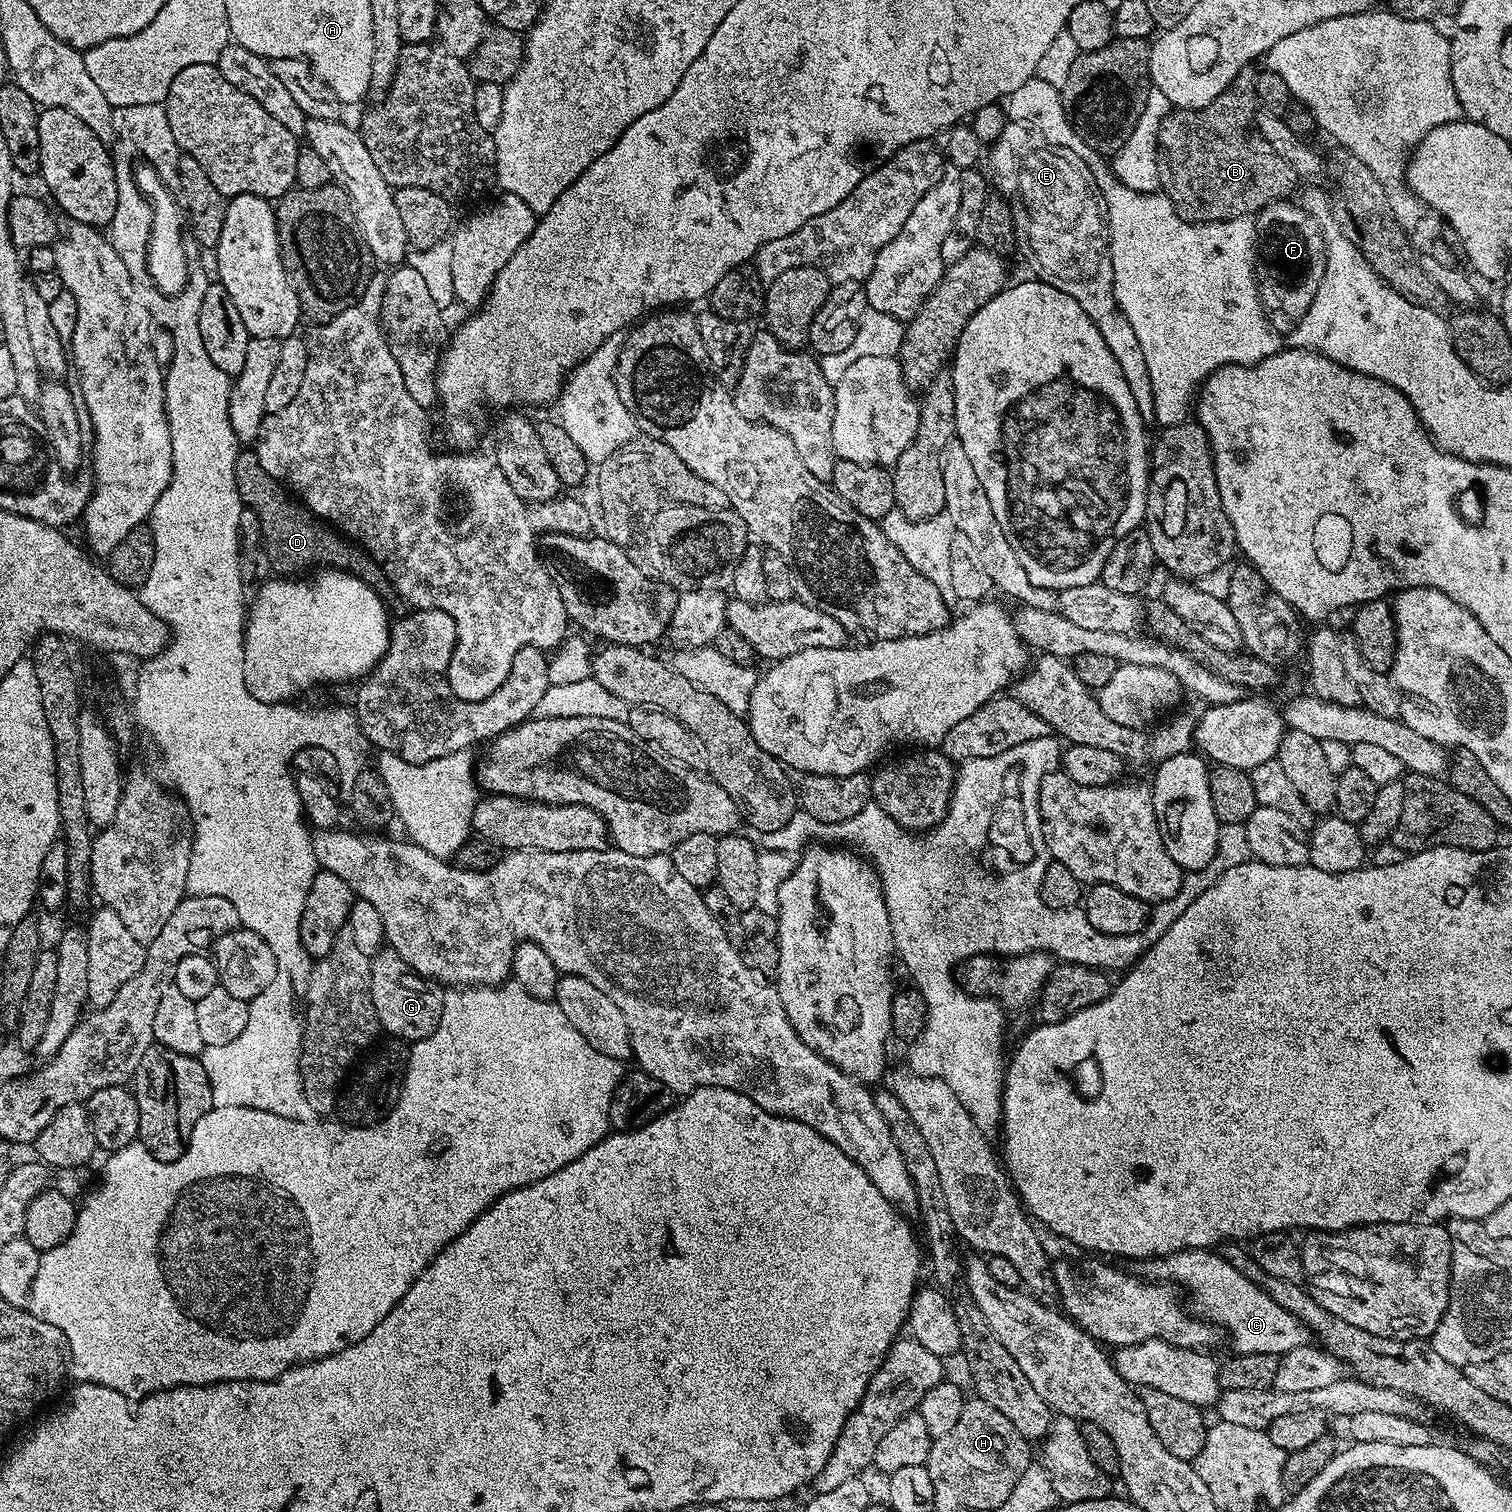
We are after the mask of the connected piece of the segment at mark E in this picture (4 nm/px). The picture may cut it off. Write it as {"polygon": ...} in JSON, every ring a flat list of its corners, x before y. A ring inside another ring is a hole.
{"polygon":[[1011,122,1005,123,1002,134,998,134,990,152,991,183,1010,206,1019,247,1024,247,1032,255,1032,268,1040,275,1037,277,1055,291,1061,292,1065,298,1078,302,1081,313,1087,316,1094,326,1098,326,1098,334,1102,334,1106,346,1110,346,1110,354,1114,354,1118,366,1122,366,1122,374,1130,385,1130,394,1134,394,1134,402,1138,402,1138,414,1142,414,1145,422,1155,421,1154,386,1151,385,1150,369,1146,366,1142,345,1134,334,1134,326,1126,322,1112,289,1114,266,1108,245,1108,217,1090,166,1082,158,1078,158,1074,150,1046,142,1046,138,1042,138,1042,134,1038,134,1036,128]]}

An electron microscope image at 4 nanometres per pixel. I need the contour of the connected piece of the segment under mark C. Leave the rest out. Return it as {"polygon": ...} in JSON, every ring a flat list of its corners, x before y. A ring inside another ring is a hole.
{"polygon":[[1184,1248,1169,1256,1157,1256,1139,1265,1138,1272,1149,1282,1167,1282,1177,1289,1188,1291,1187,1299,1196,1300,1195,1311,1203,1319,1228,1331,1232,1344,1238,1351,1249,1356,1275,1356,1309,1343,1308,1328,1290,1310,1282,1310,1274,1298,1254,1283,1243,1272,1239,1272,1216,1250,1207,1248]]}

